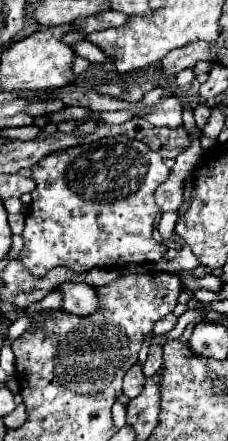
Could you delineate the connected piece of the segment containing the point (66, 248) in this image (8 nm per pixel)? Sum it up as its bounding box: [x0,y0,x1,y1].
[18,135,170,275]

